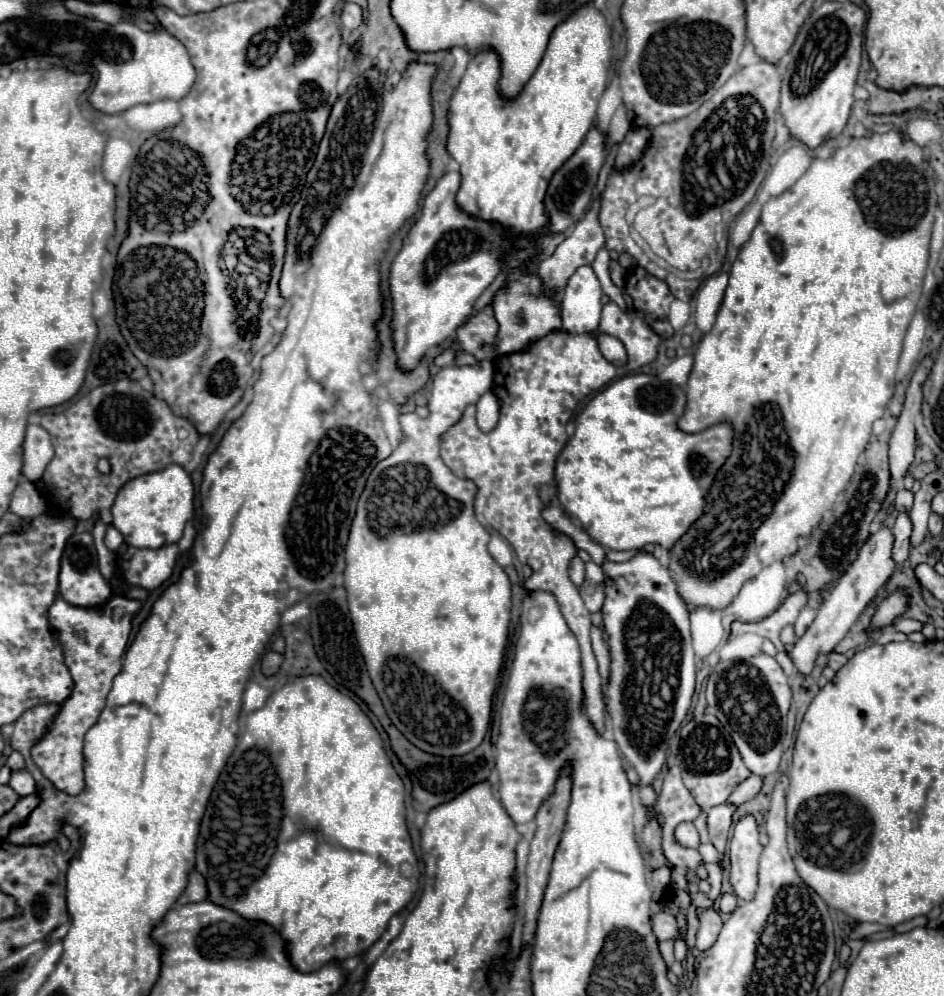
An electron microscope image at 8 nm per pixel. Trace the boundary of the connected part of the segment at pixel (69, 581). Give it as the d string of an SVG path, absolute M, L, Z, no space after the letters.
M74 532L62 552L62 564L60 564L60 576L58 576L58 592L60 596L74 604L74 606L100 606L108 594L112 594L112 588L102 578L98 566L96 566L96 548L94 538L90 532Z

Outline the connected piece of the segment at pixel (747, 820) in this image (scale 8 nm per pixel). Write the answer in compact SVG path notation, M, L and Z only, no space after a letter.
M752 814L740 818L730 840L730 884L742 900L752 900L758 884L758 860L762 846L758 842L758 824Z

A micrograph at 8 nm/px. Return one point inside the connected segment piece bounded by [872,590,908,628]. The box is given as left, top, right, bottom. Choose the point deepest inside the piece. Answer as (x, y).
(895, 604)

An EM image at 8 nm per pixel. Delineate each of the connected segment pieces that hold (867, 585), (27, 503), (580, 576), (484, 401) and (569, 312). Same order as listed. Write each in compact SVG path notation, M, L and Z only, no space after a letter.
M882 526L878 532L874 532L866 544L862 546L856 562L848 568L848 572L842 578L835 581L828 590L828 597L824 603L819 604L818 614L812 622L812 626L800 636L790 652L790 658L796 666L796 670L804 676L808 676L814 668L814 662L818 654L828 654L834 650L834 646L846 636L850 626L856 622L856 618L862 614L862 610L870 604L876 590L890 578L890 574L896 568L896 562L892 560L892 532Z
M20 480L18 488L14 490L10 512L18 514L24 520L32 520L44 512L44 496L34 482Z
M574 556L574 558L570 560L568 574L570 574L570 580L572 580L576 586L582 584L582 580L584 580L584 562L582 562L578 556Z
M492 392L484 394L476 404L476 422L478 428L488 432L492 426L496 426L496 418L500 416L500 404L496 402L496 396Z
M580 266L570 276L560 300L562 328L570 334L596 334L602 312L600 298L602 288L592 266Z

